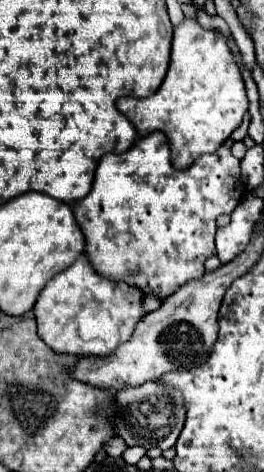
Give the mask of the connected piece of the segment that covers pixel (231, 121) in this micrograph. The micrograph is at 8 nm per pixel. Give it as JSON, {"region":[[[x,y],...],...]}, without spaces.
{"region":[[[184,17],[174,27],[170,67],[160,89],[144,99],[120,97],[116,107],[132,121],[138,135],[166,131],[172,163],[188,167],[202,153],[216,151],[232,135],[248,111],[248,97],[228,37],[214,29],[204,29],[192,17]]]}

